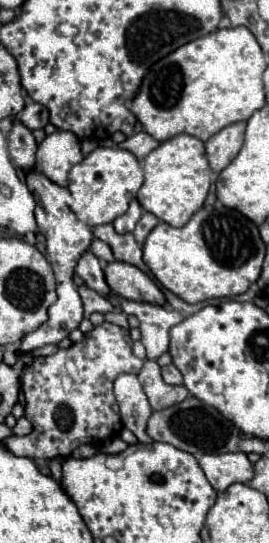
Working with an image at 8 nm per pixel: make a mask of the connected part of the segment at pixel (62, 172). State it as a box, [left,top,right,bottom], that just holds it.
[37,132,81,186]

